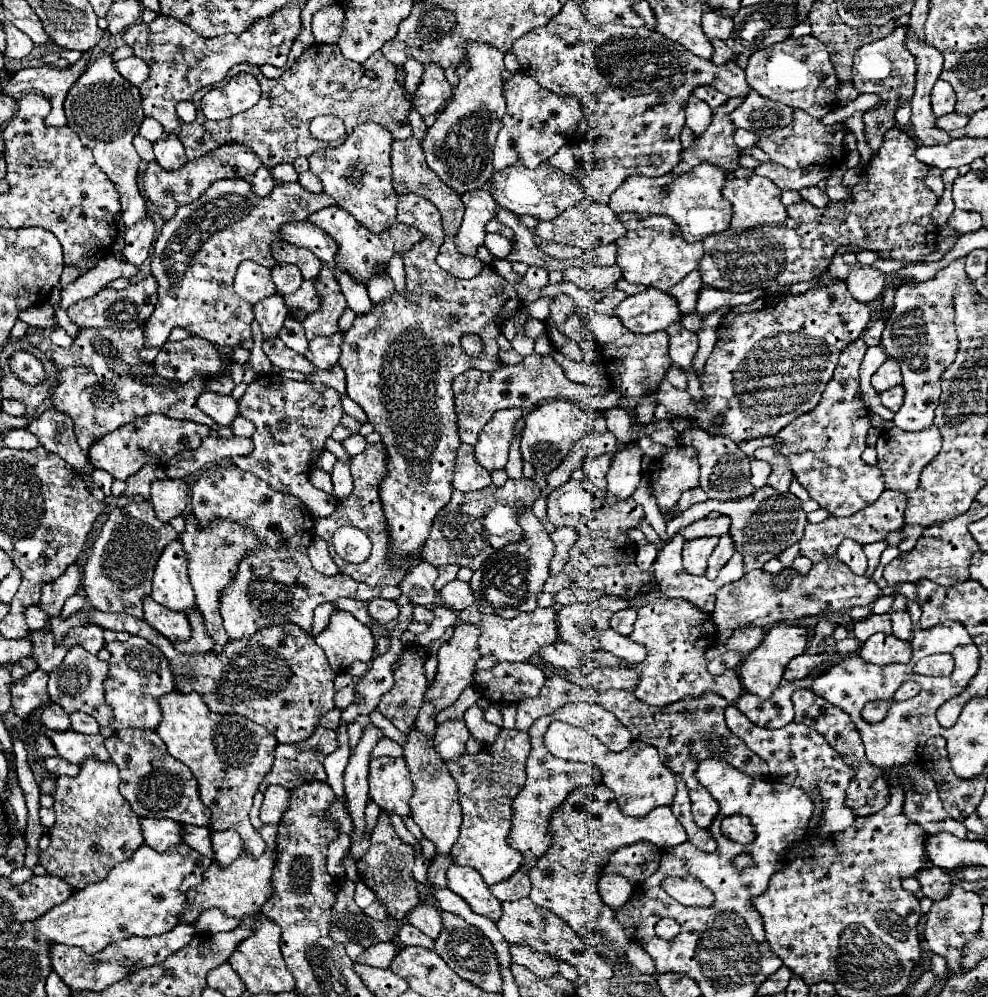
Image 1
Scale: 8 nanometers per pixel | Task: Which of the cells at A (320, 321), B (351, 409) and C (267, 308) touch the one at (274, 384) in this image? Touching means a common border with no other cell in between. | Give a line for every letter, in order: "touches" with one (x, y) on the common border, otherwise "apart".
A: apart
B: touches (342, 405)
C: apart

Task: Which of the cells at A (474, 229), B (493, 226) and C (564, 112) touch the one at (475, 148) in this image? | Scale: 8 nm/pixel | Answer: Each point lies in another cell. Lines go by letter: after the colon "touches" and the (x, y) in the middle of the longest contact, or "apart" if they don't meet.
A: touches (472, 190)
B: apart
C: touches (500, 127)

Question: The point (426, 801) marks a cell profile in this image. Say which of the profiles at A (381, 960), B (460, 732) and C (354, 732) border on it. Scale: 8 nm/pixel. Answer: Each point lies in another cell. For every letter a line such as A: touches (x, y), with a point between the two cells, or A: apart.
A: apart
B: touches (437, 752)
C: apart

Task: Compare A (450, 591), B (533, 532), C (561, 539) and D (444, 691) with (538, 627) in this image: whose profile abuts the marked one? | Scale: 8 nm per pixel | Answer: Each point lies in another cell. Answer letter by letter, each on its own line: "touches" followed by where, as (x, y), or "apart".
A: touches (466, 607)
B: touches (503, 616)
C: apart
D: touches (480, 633)

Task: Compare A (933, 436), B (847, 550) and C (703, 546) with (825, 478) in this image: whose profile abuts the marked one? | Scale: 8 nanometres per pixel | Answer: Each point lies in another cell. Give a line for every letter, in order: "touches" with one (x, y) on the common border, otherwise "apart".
A: touches (882, 476)
B: apart
C: apart

